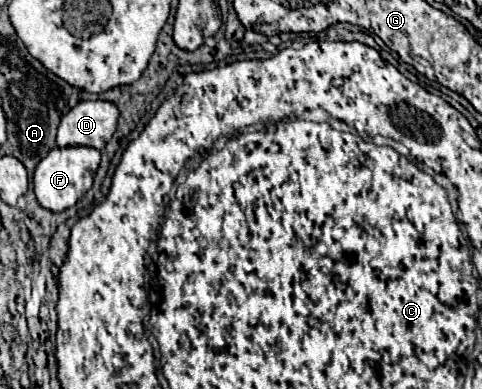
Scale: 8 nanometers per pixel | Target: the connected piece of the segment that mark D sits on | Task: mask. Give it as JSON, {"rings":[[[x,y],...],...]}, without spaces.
{"rings":[[[94,100],[78,102],[60,122],[58,146],[90,146],[102,150],[114,136],[118,124],[118,108],[112,102]]]}

